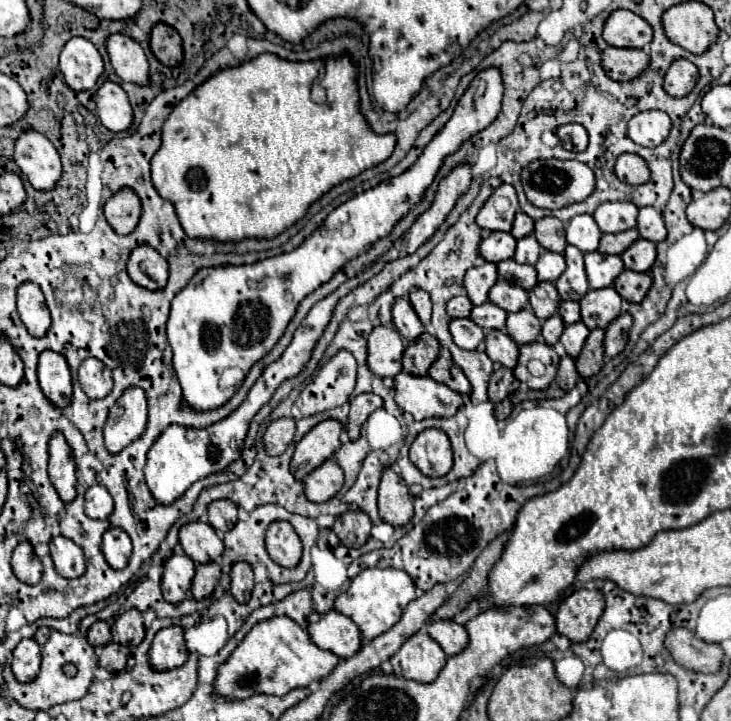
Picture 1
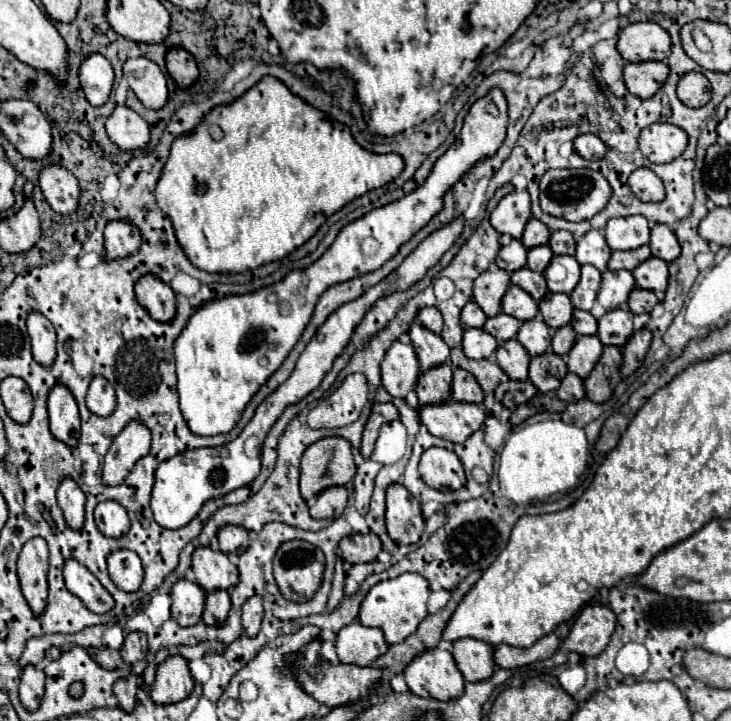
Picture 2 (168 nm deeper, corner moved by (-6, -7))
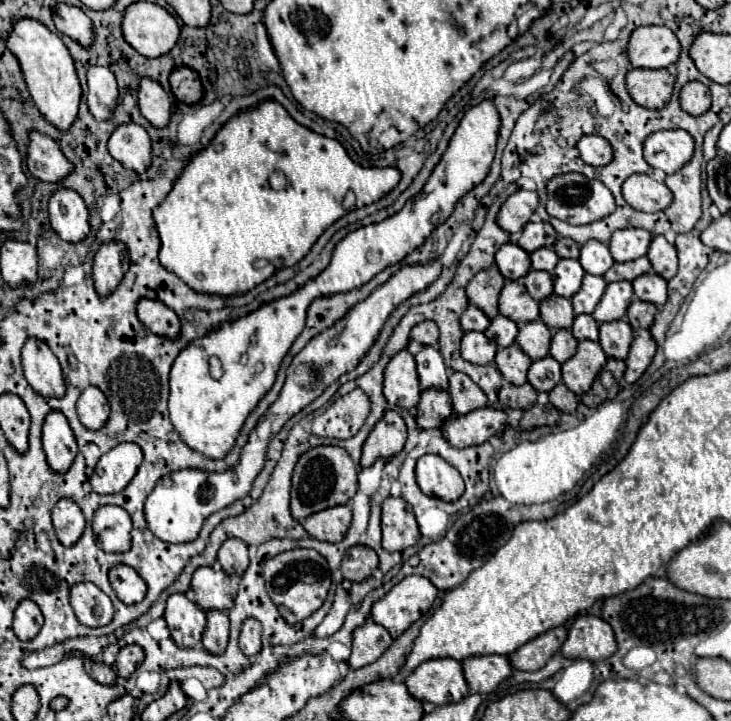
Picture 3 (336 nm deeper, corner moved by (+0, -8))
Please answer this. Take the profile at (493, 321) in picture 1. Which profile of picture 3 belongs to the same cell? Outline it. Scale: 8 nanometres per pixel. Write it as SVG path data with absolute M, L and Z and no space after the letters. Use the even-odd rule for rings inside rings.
M495 316L489 324L489 328L485 330L485 336L489 340L493 340L499 348L507 348L515 342L515 336L517 336L517 324L505 316Z

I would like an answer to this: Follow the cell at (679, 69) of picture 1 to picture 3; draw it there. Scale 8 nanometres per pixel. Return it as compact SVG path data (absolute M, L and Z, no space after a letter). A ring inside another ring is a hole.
M687 82L681 88L679 94L679 104L685 112L689 112L691 116L699 116L703 112L707 112L707 108L711 106L711 94L709 88L703 86L701 82Z

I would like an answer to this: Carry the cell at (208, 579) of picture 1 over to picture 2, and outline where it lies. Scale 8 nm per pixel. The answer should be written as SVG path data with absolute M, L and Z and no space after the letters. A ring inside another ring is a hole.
M211 591L207 595L207 603L205 603L205 611L203 611L203 621L207 625L221 625L231 611L231 599L227 591Z

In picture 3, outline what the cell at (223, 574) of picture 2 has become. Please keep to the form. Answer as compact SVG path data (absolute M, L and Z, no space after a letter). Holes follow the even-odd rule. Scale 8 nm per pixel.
M199 566L193 574L191 588L195 592L195 602L203 610L229 610L235 602L237 578L223 572L219 566Z

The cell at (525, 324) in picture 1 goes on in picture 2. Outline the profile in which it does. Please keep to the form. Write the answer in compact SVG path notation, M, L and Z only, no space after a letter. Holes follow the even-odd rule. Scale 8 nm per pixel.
M541 317L525 321L517 333L517 341L527 349L527 353L541 355L551 347L551 329Z

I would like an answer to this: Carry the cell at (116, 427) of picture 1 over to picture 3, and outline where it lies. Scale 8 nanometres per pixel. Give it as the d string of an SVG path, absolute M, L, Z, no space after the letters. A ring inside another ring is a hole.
M121 442L103 454L91 476L91 486L99 494L121 492L135 476L139 464L143 462L143 452L139 444Z

